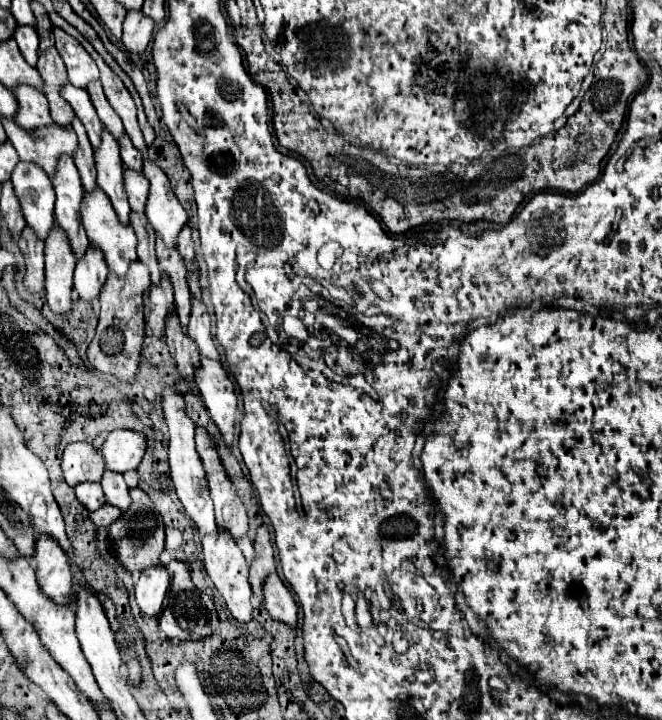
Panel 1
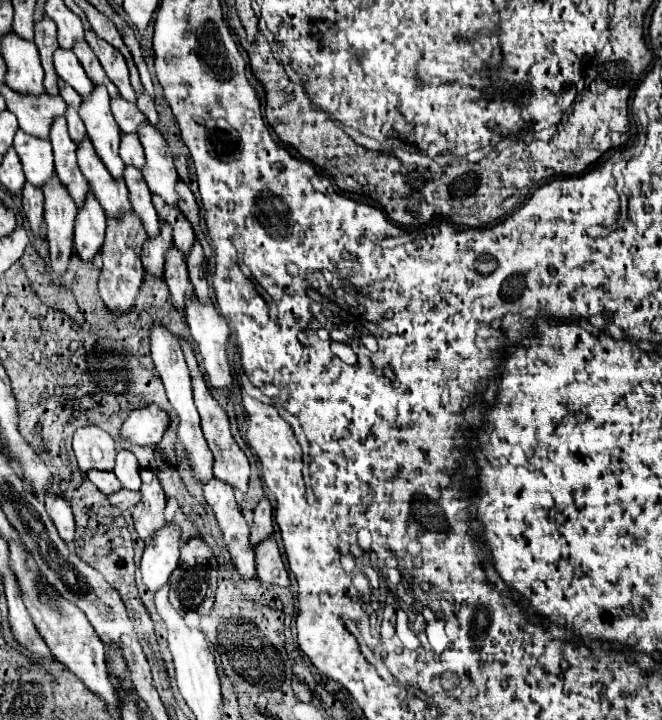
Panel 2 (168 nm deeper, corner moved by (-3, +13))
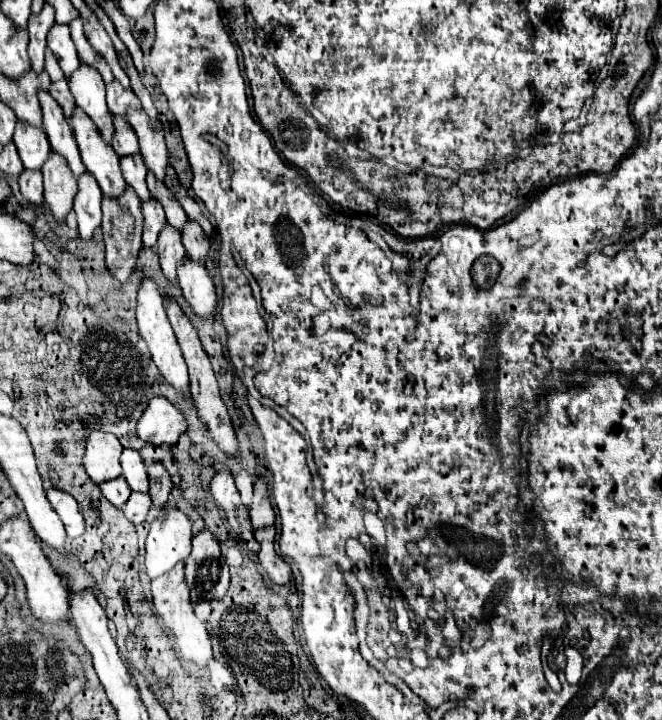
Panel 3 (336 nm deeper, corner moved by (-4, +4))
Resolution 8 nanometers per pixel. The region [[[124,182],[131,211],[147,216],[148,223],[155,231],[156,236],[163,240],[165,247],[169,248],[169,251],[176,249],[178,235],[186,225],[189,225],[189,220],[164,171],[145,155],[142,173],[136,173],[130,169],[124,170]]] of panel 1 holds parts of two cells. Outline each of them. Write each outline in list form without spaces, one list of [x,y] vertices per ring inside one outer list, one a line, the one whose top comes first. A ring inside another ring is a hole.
[[[147,155],[142,163],[142,175],[150,183],[144,215],[165,247],[174,250],[178,235],[189,225],[187,213],[175,196],[167,175]]]
[[[130,169],[124,170],[125,190],[132,212],[144,214],[150,183],[142,173]]]

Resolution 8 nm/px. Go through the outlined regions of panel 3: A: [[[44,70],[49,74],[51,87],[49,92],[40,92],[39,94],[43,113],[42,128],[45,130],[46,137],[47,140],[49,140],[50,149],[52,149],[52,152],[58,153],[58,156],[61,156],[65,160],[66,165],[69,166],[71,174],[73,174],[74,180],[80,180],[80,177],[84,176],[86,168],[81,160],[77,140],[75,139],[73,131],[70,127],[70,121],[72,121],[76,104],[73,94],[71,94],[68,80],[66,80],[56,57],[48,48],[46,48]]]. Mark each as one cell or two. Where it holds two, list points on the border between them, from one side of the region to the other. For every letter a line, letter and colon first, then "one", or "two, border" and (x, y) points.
A: two, border (47, 92), (60, 107), (63, 116), (69, 122)

